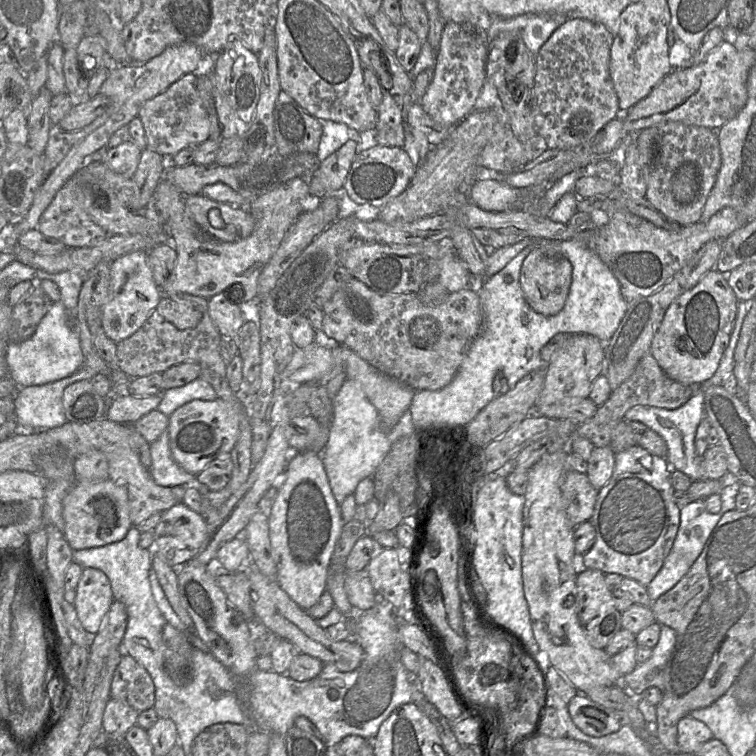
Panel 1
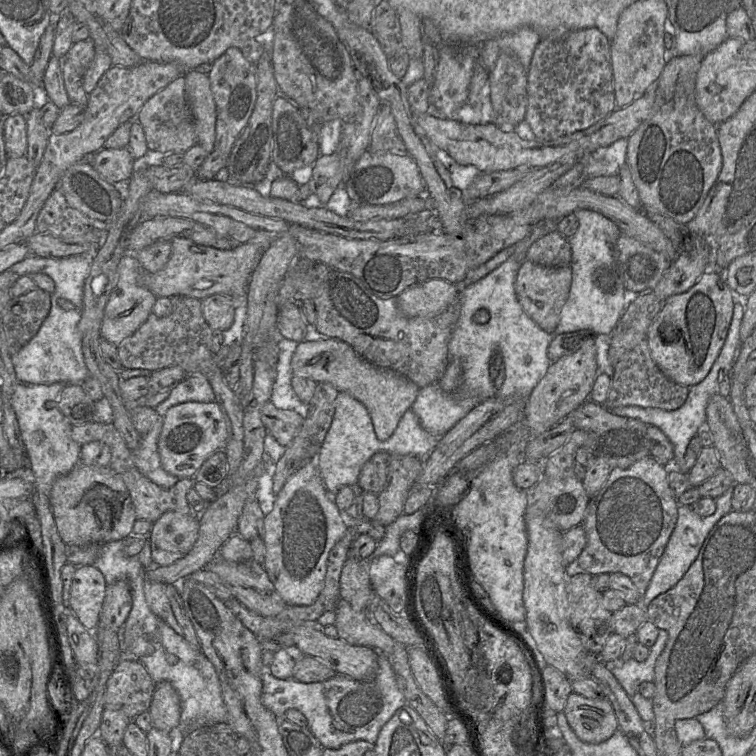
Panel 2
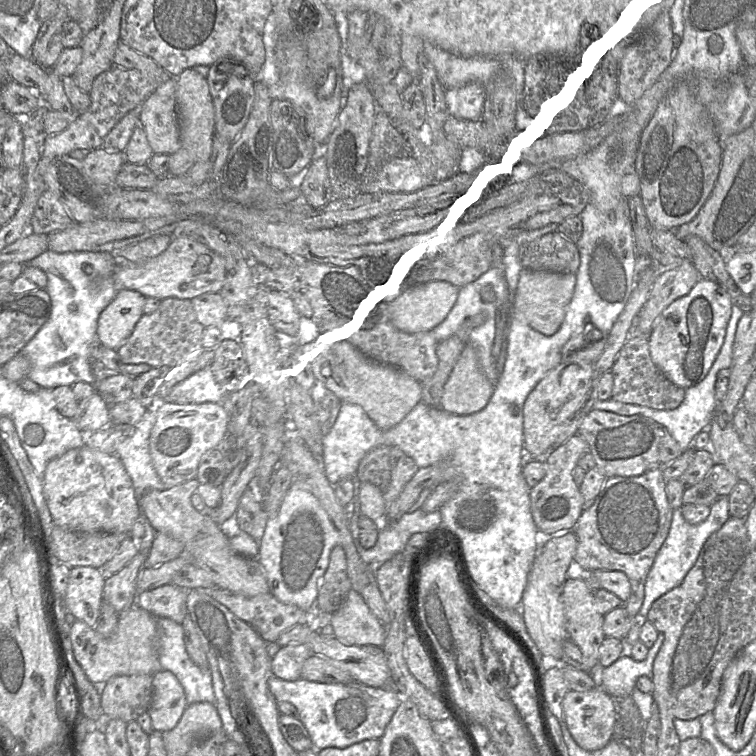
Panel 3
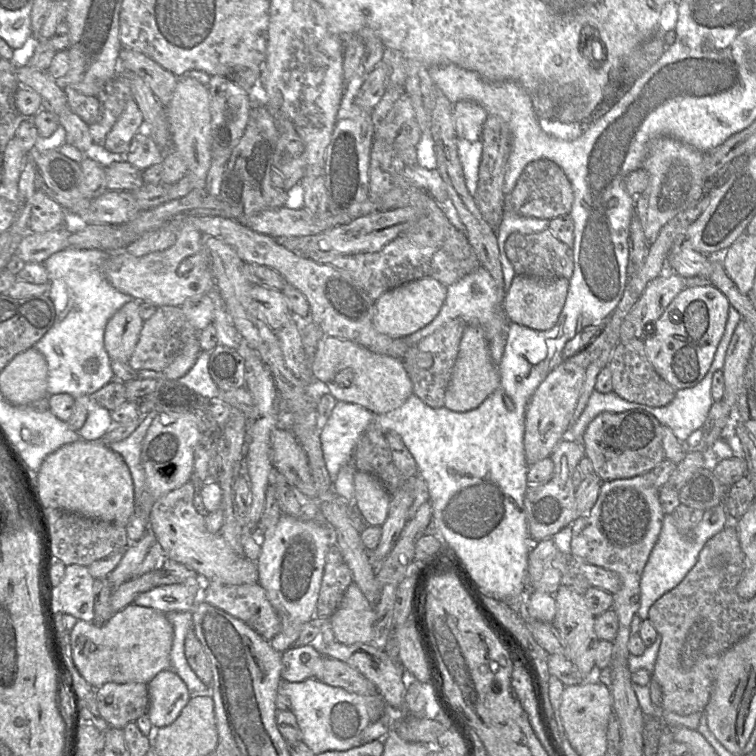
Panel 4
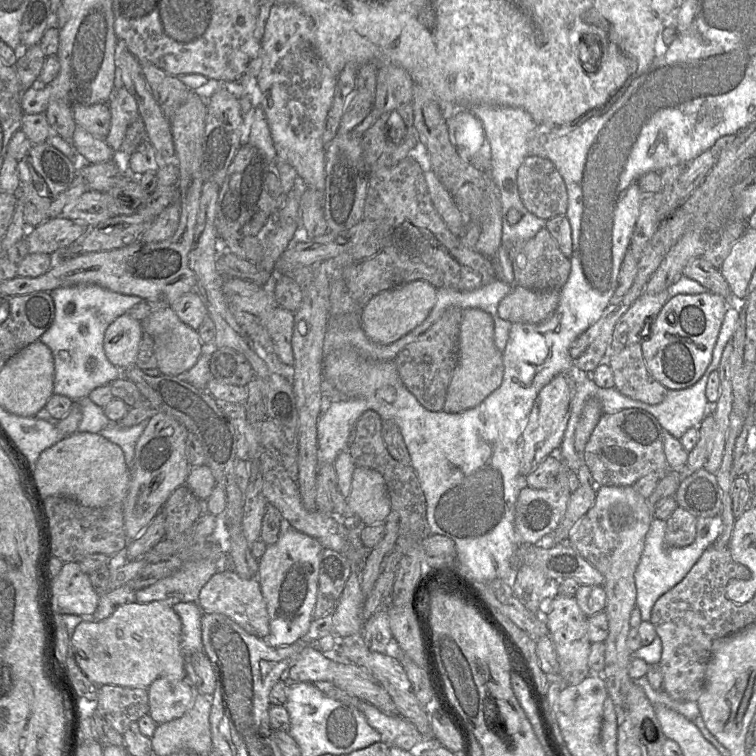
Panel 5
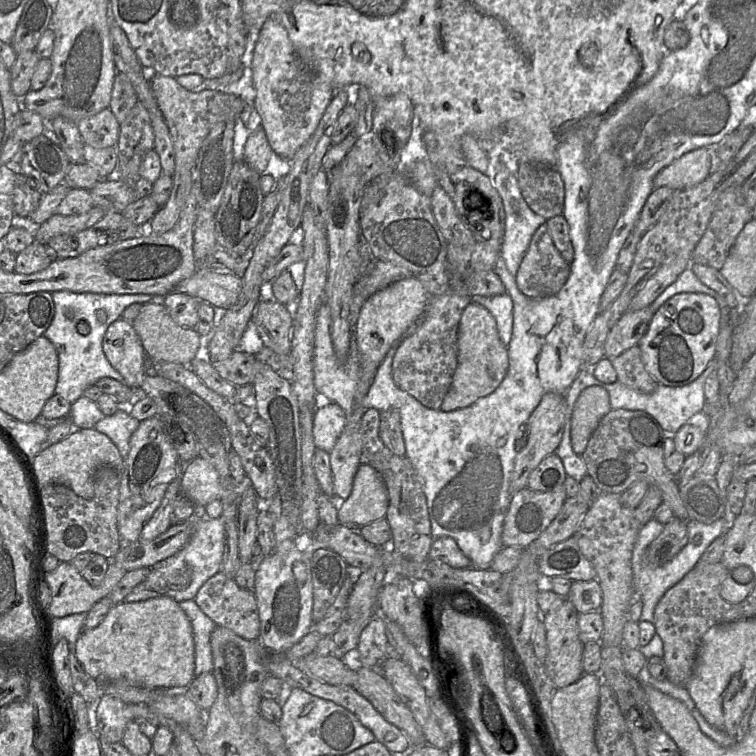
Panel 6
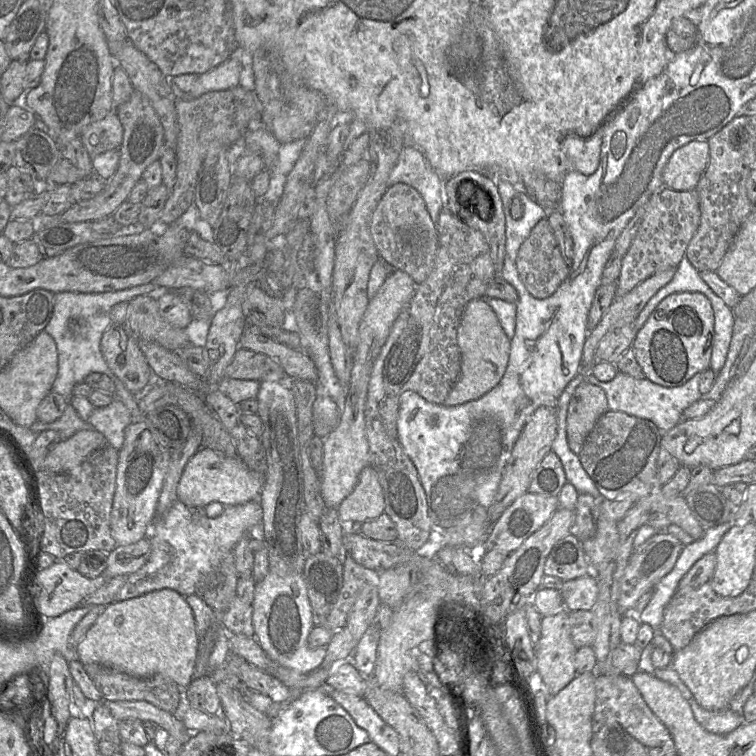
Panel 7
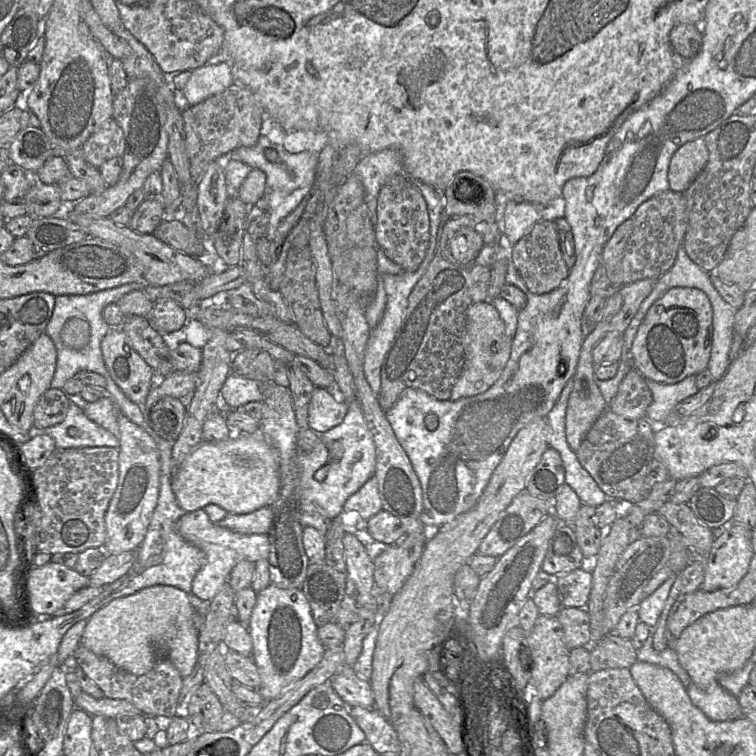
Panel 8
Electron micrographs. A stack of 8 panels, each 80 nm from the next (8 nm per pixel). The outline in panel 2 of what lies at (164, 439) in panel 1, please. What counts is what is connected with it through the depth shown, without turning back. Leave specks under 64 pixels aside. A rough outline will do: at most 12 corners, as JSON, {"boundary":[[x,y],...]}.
{"boundary":[[163,417],[132,451],[135,466],[163,489],[179,479],[166,472],[158,451]]}

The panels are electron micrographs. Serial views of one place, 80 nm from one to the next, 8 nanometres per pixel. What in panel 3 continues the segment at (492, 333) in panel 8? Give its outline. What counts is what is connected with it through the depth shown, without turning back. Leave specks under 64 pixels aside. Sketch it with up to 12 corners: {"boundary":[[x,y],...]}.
{"boundary":[[466,344],[441,395],[440,408],[470,415],[495,384]]}

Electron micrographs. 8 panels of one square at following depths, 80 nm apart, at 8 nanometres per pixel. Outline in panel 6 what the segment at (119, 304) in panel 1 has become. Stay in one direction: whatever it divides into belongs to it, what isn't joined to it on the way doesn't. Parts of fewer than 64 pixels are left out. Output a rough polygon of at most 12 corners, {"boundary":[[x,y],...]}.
{"boundary":[[122,318],[102,347],[123,383],[139,388],[148,357],[132,323]]}

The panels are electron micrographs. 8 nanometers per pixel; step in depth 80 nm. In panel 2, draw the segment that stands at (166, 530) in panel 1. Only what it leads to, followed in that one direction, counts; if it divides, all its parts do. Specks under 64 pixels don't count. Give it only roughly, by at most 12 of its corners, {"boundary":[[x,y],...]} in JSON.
{"boundary":[[166,512],[149,532],[151,560],[169,566],[198,538],[199,516]]}

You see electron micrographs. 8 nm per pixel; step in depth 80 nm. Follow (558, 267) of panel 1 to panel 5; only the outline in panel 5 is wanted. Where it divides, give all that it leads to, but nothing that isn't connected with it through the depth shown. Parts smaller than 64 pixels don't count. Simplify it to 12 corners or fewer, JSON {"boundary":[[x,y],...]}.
{"boundary":[[513,285],[500,318],[539,324],[556,311],[560,290]]}

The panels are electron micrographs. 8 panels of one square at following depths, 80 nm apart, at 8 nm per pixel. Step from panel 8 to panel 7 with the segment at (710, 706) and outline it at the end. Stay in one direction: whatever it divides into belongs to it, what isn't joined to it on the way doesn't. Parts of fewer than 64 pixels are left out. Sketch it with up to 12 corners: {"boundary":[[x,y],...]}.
{"boundary":[[694,698],[697,722],[713,734],[728,734],[745,722],[730,708],[707,710]]}

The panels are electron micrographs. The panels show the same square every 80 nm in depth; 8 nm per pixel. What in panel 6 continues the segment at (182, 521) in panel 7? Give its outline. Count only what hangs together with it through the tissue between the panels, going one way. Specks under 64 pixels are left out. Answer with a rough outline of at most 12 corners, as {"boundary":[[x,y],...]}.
{"boundary":[[194,518],[176,554],[124,598],[193,600],[222,567],[225,519]]}

